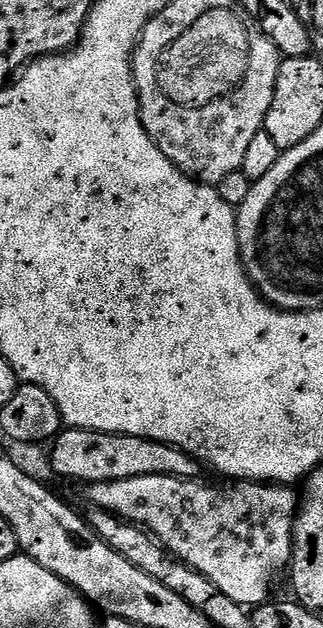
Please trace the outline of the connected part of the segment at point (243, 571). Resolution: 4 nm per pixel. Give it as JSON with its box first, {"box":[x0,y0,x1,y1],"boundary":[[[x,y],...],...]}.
{"box":[86,476,298,606],"boundary":[[[143,476],[142,478],[126,478],[125,480],[115,480],[114,482],[98,482],[97,484],[89,484],[87,485],[86,492],[88,492],[88,500],[89,505],[92,508],[101,508],[102,510],[106,510],[107,512],[113,512],[115,516],[120,516],[125,520],[127,523],[130,524],[138,524],[148,529],[149,532],[153,532],[156,537],[158,537],[164,546],[168,548],[170,551],[180,559],[181,562],[184,564],[188,564],[194,570],[198,570],[202,574],[206,574],[206,578],[210,578],[214,582],[214,586],[219,586],[222,589],[222,594],[226,594],[229,598],[234,598],[234,602],[238,602],[239,604],[245,606],[259,606],[265,601],[269,599],[268,596],[272,592],[272,583],[275,582],[276,579],[279,578],[280,575],[285,575],[286,569],[291,565],[292,562],[292,531],[294,530],[294,526],[296,525],[296,513],[298,511],[298,492],[295,487],[286,485],[286,484],[269,484],[267,482],[253,482],[250,480],[242,480],[239,482],[228,482],[225,488],[219,488],[216,484],[199,484],[199,479],[196,478],[181,478],[179,476]]]}

